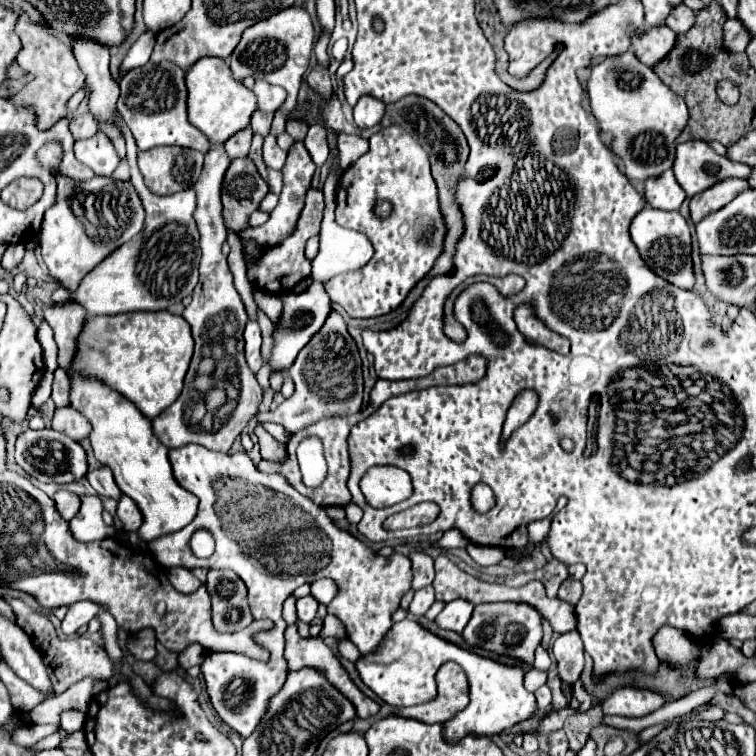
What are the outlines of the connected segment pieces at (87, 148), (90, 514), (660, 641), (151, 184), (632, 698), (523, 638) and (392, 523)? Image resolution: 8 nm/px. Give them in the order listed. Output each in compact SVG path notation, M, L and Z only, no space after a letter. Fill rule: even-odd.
M96 132L90 138L76 140L74 144L76 158L86 162L88 168L94 170L96 176L110 176L120 164L120 156L114 150L114 144L104 132Z
M86 494L86 496L80 496L80 500L82 500L82 508L70 520L70 530L74 538L78 538L80 542L92 542L92 540L104 540L114 536L114 528L106 526L102 520L104 506L100 496Z
M662 626L652 638L654 652L660 662L670 664L672 668L682 668L692 658L698 658L696 644L692 638L688 638L682 630L676 630L672 626Z
M158 146L138 152L138 168L150 192L170 196L196 184L202 172L204 154L180 146Z
M620 688L602 704L602 712L628 716L628 718L640 718L658 710L662 704L664 704L664 698L654 692L636 690L636 688Z
M514 602L480 604L480 606L474 606L472 618L466 624L462 636L470 646L484 648L488 652L494 652L500 656L510 656L510 658L522 660L526 664L532 664L534 652L542 642L542 618L540 618L540 614L536 614L536 610L532 610L530 606L524 606L524 604L514 604Z
M424 502L416 504L404 512L398 512L390 516L384 522L386 530L398 530L398 528L414 528L414 526L424 526L428 522L434 522L434 518L440 514L440 508L434 502Z

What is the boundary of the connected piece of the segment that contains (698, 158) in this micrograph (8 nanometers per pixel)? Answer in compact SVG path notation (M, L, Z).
M704 140L696 142L684 142L676 148L676 160L674 160L674 176L682 190L688 194L688 198L704 192L706 188L714 186L716 182L738 176L748 178L752 174L752 168L740 162L732 162L730 158L724 158L712 150L712 146Z

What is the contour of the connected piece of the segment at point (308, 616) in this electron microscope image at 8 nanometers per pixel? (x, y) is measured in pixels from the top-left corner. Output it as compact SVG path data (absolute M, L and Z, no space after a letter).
M304 596L296 602L296 608L298 608L298 620L302 620L304 624L310 624L316 618L318 602L312 596Z

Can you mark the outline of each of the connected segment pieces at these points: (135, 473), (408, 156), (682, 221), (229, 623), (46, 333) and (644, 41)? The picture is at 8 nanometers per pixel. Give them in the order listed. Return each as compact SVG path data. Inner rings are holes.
M72 374L70 378L70 406L84 414L90 424L90 442L100 464L112 468L118 488L130 496L142 510L144 524L138 530L142 540L154 540L190 524L198 510L198 498L184 490L172 476L168 462L168 448L152 432L152 422L122 394L102 384L100 380Z
M392 124L372 134L370 150L344 170L336 188L336 222L366 234L376 254L368 266L326 280L324 290L330 300L340 304L352 318L376 318L396 310L410 290L432 270L442 254L448 232L440 212L436 182L430 174L428 154L402 126ZM380 196L386 196L394 204L392 214L384 220L372 212Z
M646 204L644 210L634 218L630 226L630 236L636 248L640 250L640 256L644 258L644 262L650 266L650 270L664 276L664 280L668 280L678 288L692 290L694 286L692 240L690 240L688 222L680 212L662 212Z
M210 570L206 580L212 598L212 620L220 632L236 632L252 622L246 584L232 570Z
M42 321L37 339L42 347L43 362L46 368L44 369L44 372L46 372L46 370L48 370L48 372L52 372L52 383L54 379L54 372L58 367L58 348L53 335L53 330L50 325L46 321Z
M668 26L648 28L648 34L636 36L632 46L634 46L634 54L638 56L638 60L642 64L654 68L676 46L676 34Z

